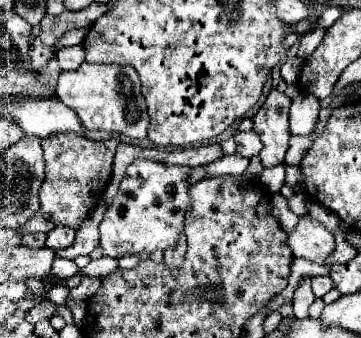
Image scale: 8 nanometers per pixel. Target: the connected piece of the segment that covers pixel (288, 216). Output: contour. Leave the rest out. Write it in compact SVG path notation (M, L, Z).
M274 194L270 202L272 202L272 214L280 222L282 230L284 232L292 230L292 226L296 226L296 222L298 222L298 216L286 206L286 198L282 194Z

